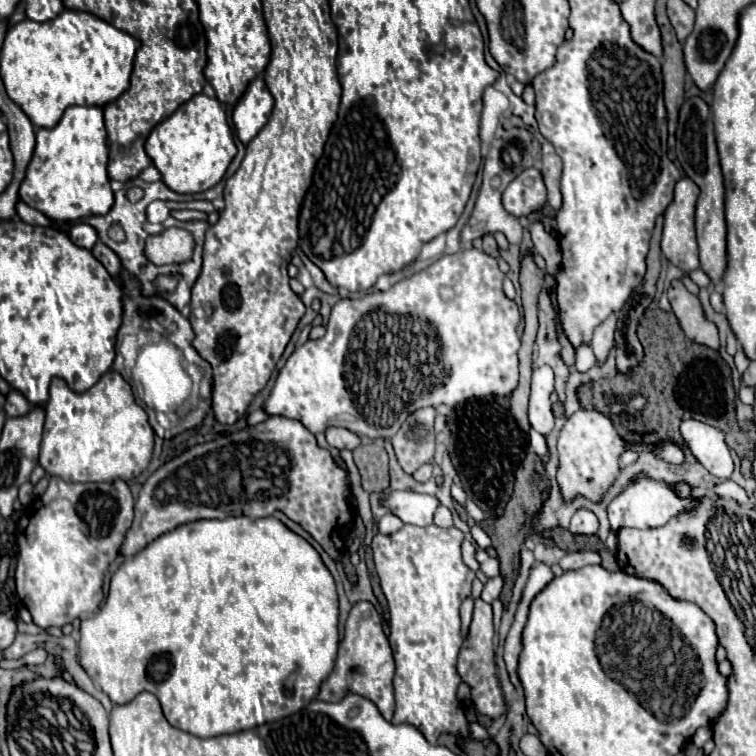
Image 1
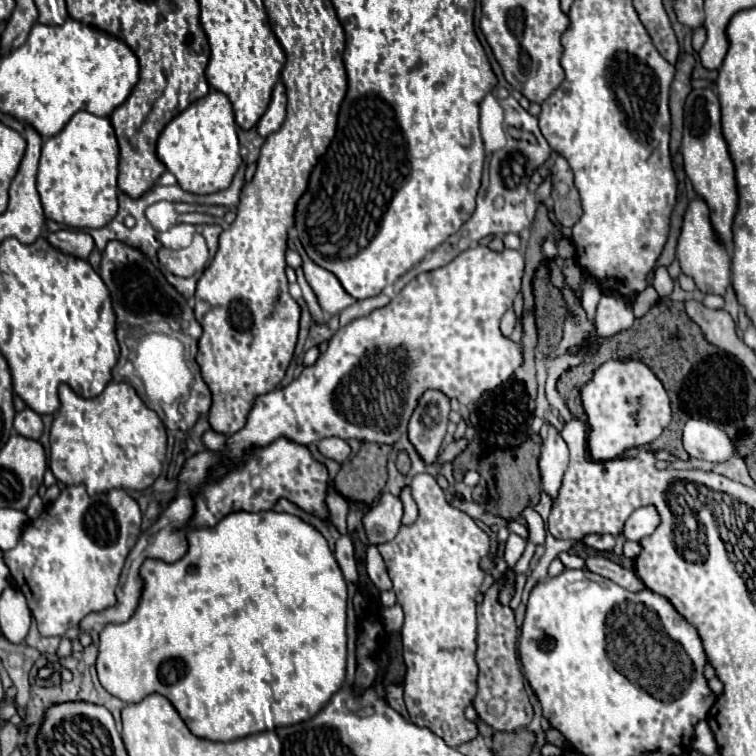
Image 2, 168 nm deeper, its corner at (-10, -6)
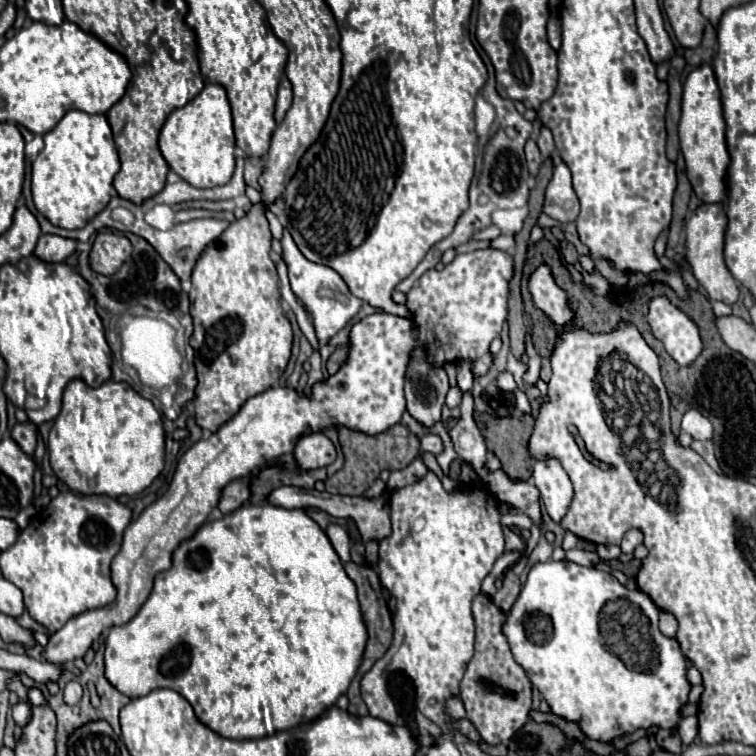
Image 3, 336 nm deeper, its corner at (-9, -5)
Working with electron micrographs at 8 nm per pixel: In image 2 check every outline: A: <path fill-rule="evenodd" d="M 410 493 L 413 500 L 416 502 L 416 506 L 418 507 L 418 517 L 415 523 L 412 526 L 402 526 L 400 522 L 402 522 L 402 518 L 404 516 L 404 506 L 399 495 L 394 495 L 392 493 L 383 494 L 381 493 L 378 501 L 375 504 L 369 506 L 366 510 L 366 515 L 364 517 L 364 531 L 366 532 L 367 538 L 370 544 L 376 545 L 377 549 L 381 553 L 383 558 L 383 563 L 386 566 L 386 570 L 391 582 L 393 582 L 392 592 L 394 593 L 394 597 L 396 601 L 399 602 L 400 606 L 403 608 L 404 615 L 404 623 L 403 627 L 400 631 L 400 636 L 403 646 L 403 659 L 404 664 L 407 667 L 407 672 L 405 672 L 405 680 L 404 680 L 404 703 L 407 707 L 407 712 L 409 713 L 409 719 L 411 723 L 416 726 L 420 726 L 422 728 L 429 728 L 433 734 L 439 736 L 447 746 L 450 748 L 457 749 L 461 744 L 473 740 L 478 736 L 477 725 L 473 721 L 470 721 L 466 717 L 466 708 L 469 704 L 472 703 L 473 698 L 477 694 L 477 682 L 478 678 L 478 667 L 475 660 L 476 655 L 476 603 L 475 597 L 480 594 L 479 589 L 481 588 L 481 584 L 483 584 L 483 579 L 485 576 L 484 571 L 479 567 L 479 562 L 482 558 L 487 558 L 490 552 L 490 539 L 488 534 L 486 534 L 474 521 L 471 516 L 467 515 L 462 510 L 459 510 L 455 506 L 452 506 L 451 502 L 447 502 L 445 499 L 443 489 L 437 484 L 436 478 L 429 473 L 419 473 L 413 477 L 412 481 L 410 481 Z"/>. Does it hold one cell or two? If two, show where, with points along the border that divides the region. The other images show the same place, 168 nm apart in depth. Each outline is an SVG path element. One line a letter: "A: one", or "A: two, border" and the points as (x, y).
A: two, border (400, 525), (393, 537), (376, 545)

